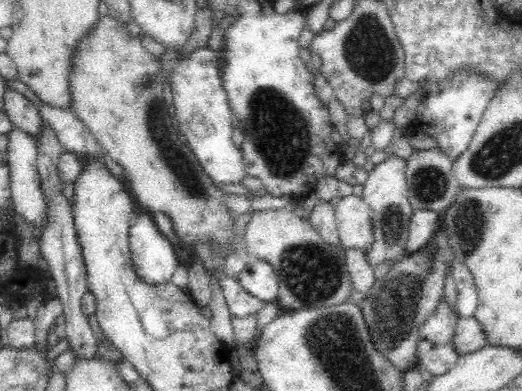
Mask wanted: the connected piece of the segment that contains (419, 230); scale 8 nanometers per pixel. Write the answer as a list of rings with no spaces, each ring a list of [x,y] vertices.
[[[414,211],[409,224],[410,238],[408,238],[405,246],[408,254],[416,252],[432,239],[441,222],[441,215],[435,211]]]

